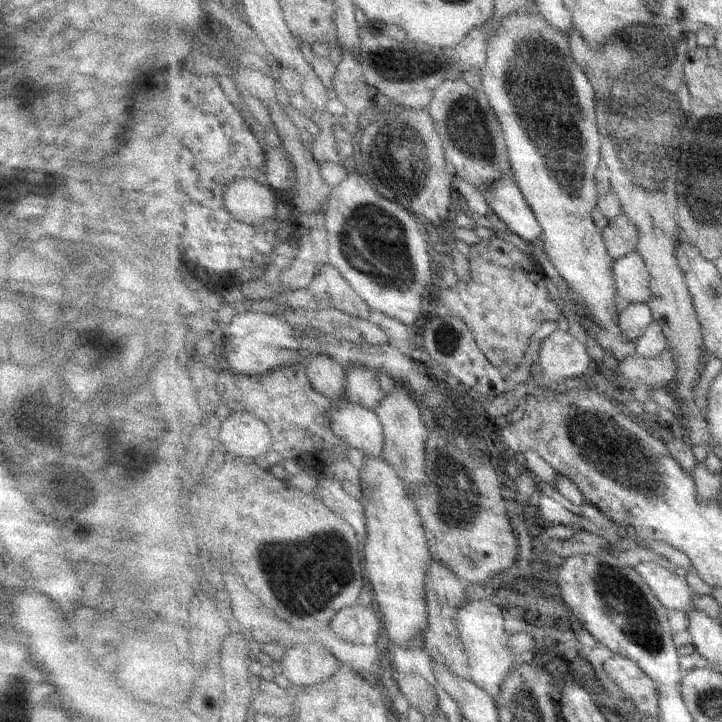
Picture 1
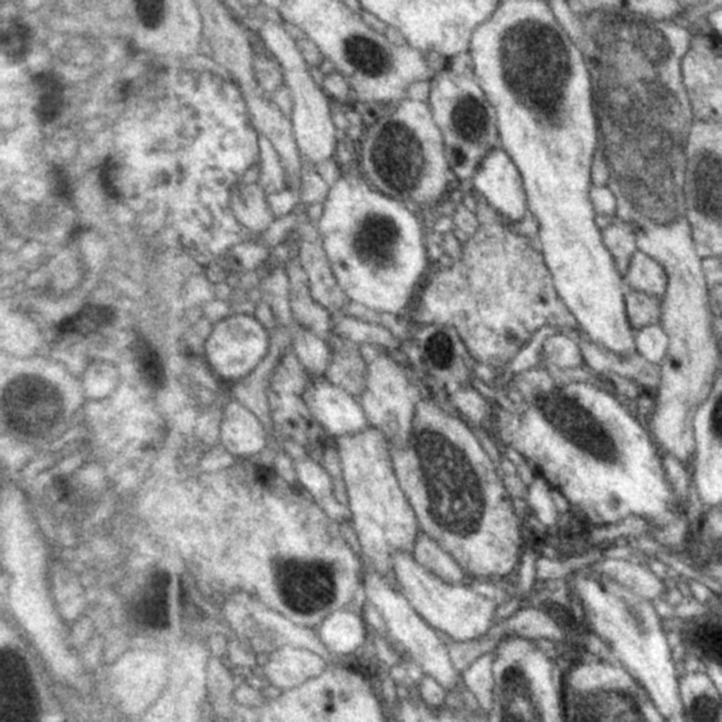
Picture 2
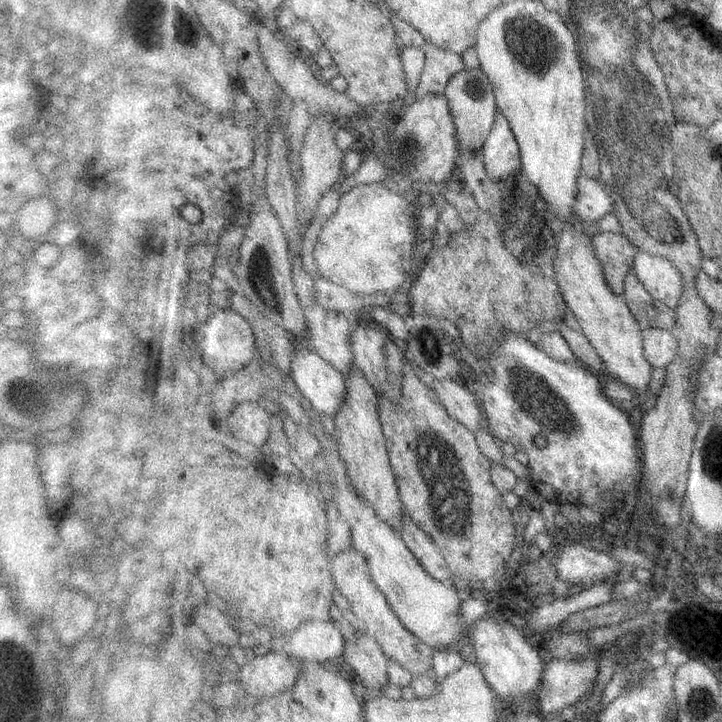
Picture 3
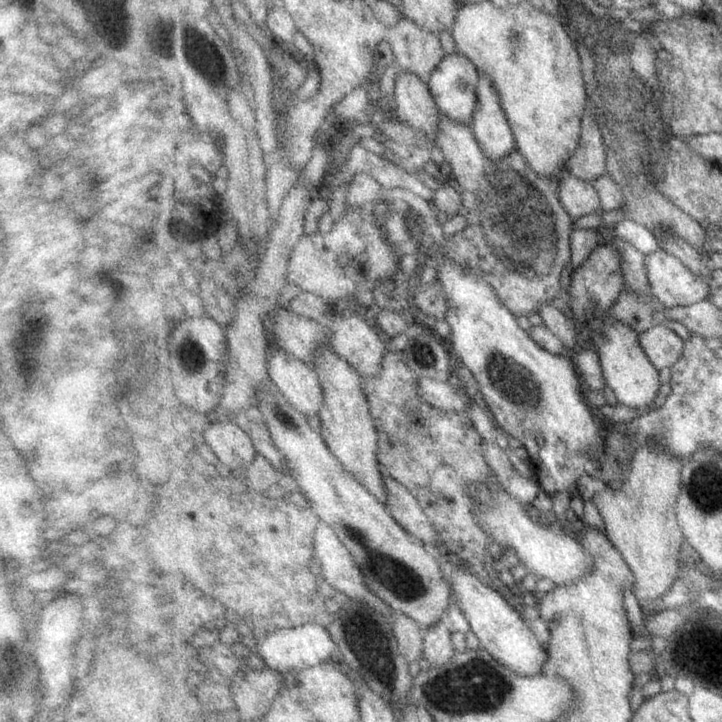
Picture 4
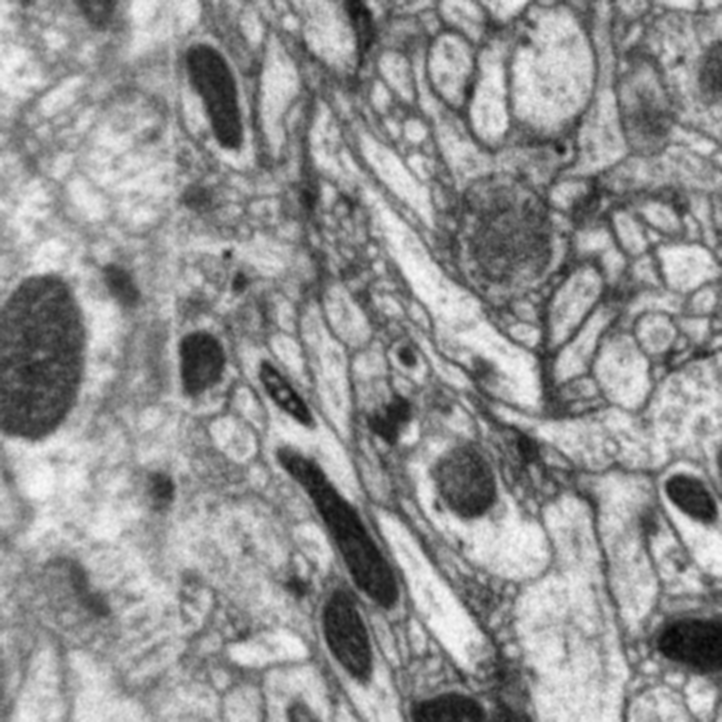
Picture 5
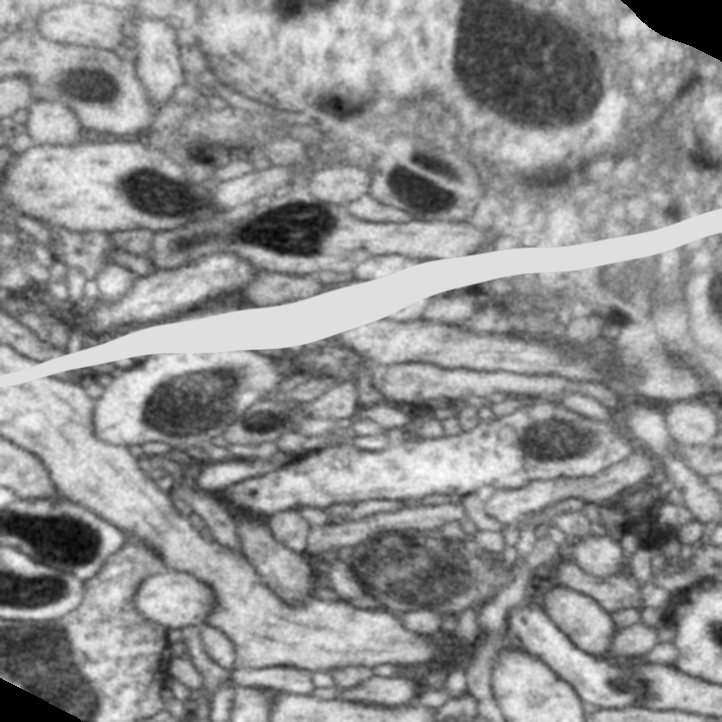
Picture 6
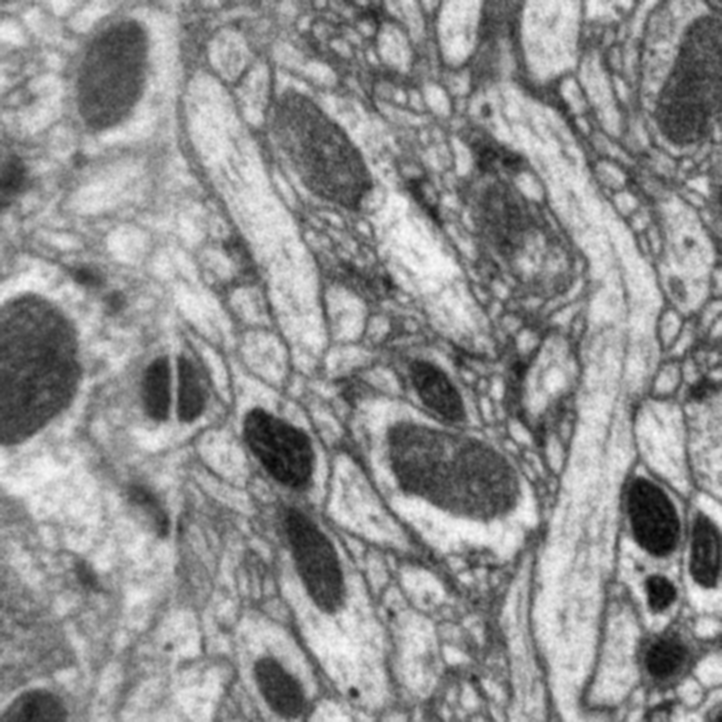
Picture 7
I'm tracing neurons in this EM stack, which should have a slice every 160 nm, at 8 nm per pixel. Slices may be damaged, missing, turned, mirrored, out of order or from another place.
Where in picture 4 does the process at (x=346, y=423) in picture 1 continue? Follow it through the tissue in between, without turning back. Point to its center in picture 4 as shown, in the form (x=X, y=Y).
(x=298, y=381)

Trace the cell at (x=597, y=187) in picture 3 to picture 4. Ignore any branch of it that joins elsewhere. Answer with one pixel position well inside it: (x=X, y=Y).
(x=579, y=197)

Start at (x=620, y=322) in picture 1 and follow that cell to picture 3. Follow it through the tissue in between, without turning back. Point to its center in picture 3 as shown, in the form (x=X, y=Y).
(x=653, y=314)

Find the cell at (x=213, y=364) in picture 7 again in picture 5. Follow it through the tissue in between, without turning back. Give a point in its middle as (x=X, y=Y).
(x=245, y=401)

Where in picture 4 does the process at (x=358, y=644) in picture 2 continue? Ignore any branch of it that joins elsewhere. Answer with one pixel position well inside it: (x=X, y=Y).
(x=301, y=649)

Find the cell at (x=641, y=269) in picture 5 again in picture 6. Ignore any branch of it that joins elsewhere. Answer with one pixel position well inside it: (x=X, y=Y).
(x=296, y=683)

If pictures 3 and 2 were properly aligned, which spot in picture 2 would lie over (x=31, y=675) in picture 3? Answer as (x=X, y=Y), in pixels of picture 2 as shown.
(x=25, y=672)

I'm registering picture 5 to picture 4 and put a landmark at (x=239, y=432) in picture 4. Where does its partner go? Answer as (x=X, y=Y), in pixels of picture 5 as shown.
(x=247, y=419)

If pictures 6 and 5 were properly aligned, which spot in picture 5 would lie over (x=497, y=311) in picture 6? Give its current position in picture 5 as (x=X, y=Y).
(x=244, y=262)

